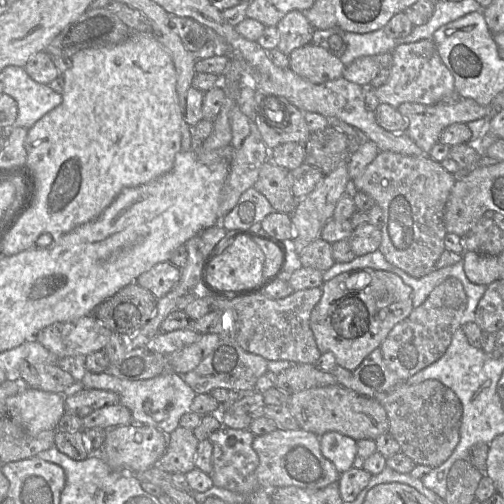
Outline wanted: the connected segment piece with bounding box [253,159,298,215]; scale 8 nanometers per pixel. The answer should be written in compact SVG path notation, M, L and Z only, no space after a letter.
M268 159L261 167L253 186L271 204L276 212L291 214L297 199L291 190L290 171Z

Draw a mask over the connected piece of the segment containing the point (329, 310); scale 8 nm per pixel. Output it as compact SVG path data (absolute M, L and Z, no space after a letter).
M364 268L344 272L324 282L321 290L321 298L310 315L310 328L319 351L322 354L331 352L336 363L347 370L355 370L373 350L380 348L391 329L406 319L414 309L411 287L388 271Z

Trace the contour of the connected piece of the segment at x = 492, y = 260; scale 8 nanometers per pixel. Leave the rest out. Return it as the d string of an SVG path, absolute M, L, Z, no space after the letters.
M464 251L463 268L468 280L477 285L488 286L500 278L498 257Z

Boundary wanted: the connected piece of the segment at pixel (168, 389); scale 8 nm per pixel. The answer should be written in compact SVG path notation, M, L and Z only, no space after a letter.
M171 370L147 380L136 381L120 379L107 372L86 371L80 383L88 389L115 392L119 396L119 403L131 411L134 423L152 426L166 434L170 434L180 426L179 421L182 415L191 412L190 406L196 395L183 377Z

